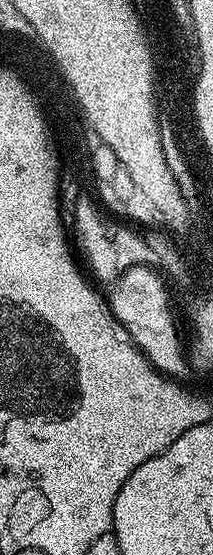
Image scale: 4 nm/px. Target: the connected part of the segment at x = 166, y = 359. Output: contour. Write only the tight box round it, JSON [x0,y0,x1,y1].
[107,264,193,380]

